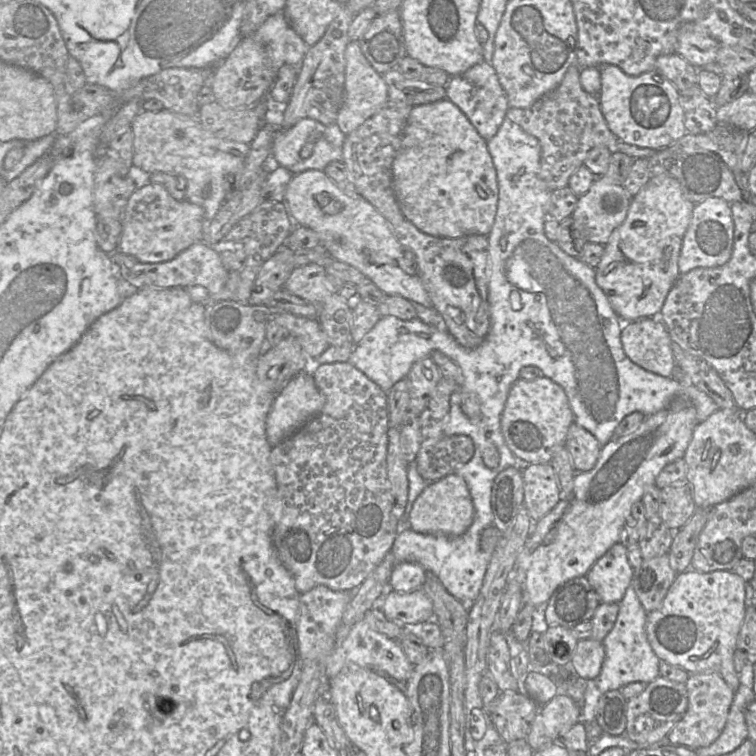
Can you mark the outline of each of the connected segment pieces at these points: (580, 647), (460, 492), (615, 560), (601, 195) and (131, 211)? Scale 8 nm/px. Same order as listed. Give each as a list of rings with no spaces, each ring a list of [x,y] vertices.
[[[579,640],[570,667],[583,679],[594,679],[600,672],[605,659],[605,648],[600,641]]]
[[[451,473],[429,483],[414,501],[408,518],[408,528],[421,534],[439,534],[450,538],[463,535],[471,526],[474,506],[465,480]]]
[[[625,541],[614,544],[586,574],[586,577],[598,594],[601,603],[619,603],[631,584],[634,569],[629,563]]]
[[[603,176],[596,177],[589,190],[578,197],[570,217],[587,242],[605,245],[611,233],[625,220],[631,200],[632,196],[621,184],[608,183]]]
[[[158,183],[136,189],[120,218],[122,233],[117,250],[143,263],[160,263],[173,259],[196,242],[201,242],[205,226],[204,209],[188,200],[174,199]]]

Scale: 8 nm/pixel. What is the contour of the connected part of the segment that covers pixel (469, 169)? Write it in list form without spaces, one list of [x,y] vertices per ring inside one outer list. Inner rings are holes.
[[[448,99],[412,108],[392,164],[392,188],[405,218],[425,234],[487,236],[492,229],[498,184],[487,141]]]

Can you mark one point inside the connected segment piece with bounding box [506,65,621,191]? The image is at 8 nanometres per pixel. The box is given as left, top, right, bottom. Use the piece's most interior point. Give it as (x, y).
(568, 122)

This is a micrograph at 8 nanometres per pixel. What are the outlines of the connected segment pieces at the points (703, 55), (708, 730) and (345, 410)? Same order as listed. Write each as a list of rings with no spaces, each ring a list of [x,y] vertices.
[[[683,23],[677,30],[675,53],[695,68],[715,62],[720,43],[697,23]]]
[[[717,673],[690,674],[687,682],[688,706],[681,720],[667,735],[667,741],[693,750],[711,745],[722,733],[735,691]]]
[[[317,357],[313,360],[316,362],[311,373],[325,397],[324,407],[270,453],[276,495],[281,503],[280,516],[274,521],[272,541],[300,594],[318,585],[334,591],[355,590],[390,552],[398,534],[398,524],[392,516],[393,495],[386,468],[387,394],[348,362],[319,365]]]

